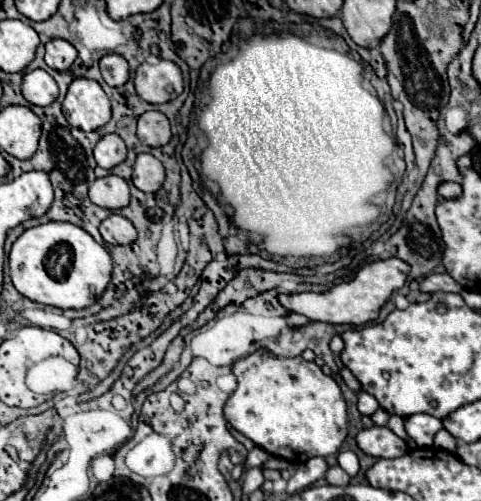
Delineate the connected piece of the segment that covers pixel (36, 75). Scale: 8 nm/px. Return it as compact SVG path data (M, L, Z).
M35 69L35 71L25 73L23 83L21 83L21 91L29 103L41 105L41 107L51 105L51 101L55 101L55 97L59 95L55 79L43 69Z

